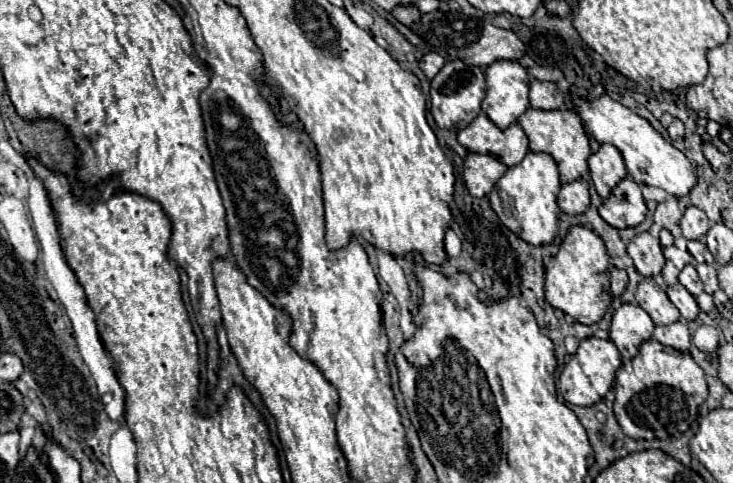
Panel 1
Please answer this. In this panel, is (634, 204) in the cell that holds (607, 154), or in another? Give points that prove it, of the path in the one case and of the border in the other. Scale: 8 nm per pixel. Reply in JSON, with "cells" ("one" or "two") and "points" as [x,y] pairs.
{"cells":"two","points":[[603,200],[608,199],[610,193],[612,192],[612,189],[614,189],[614,187],[616,187],[616,185],[629,174]]}

